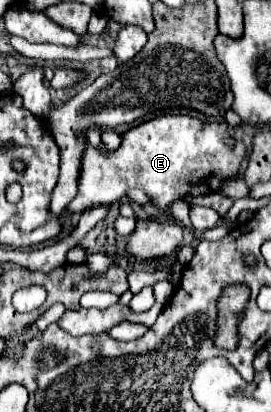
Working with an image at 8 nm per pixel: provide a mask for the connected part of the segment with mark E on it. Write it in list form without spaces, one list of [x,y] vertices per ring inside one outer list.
[[[172,114],[172,116],[154,118],[136,128],[130,128],[128,132],[122,134],[122,146],[114,152],[104,154],[88,144],[86,156],[82,156],[82,176],[78,176],[78,196],[68,204],[68,208],[80,214],[90,204],[112,204],[116,200],[126,198],[128,188],[142,188],[156,202],[156,208],[150,208],[150,206],[144,208],[146,214],[154,216],[154,218],[164,214],[168,218],[168,204],[192,194],[194,184],[204,182],[210,174],[218,176],[220,182],[224,182],[232,176],[238,176],[240,164],[246,158],[246,148],[242,142],[236,142],[234,148],[226,146],[224,144],[226,136],[230,136],[230,134],[228,134],[228,126],[224,122],[202,122],[192,116],[182,116],[182,114],[174,116]]]

